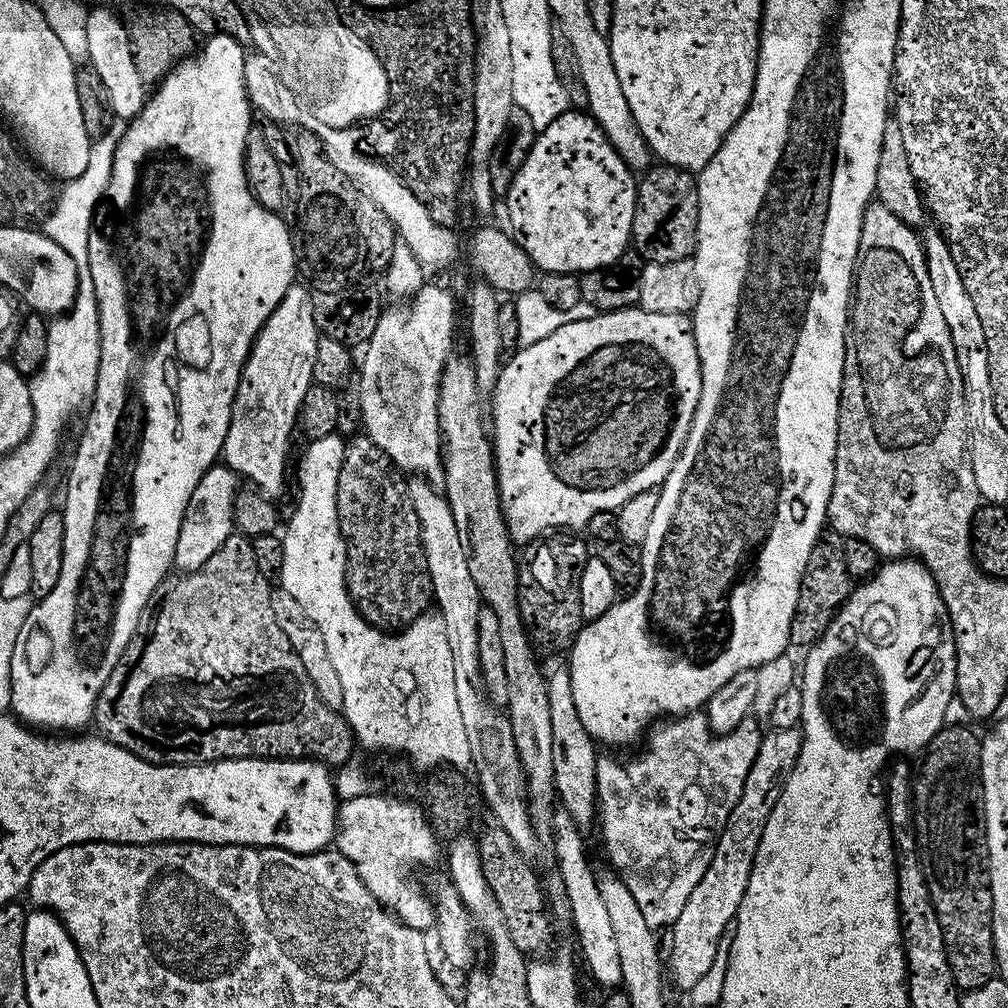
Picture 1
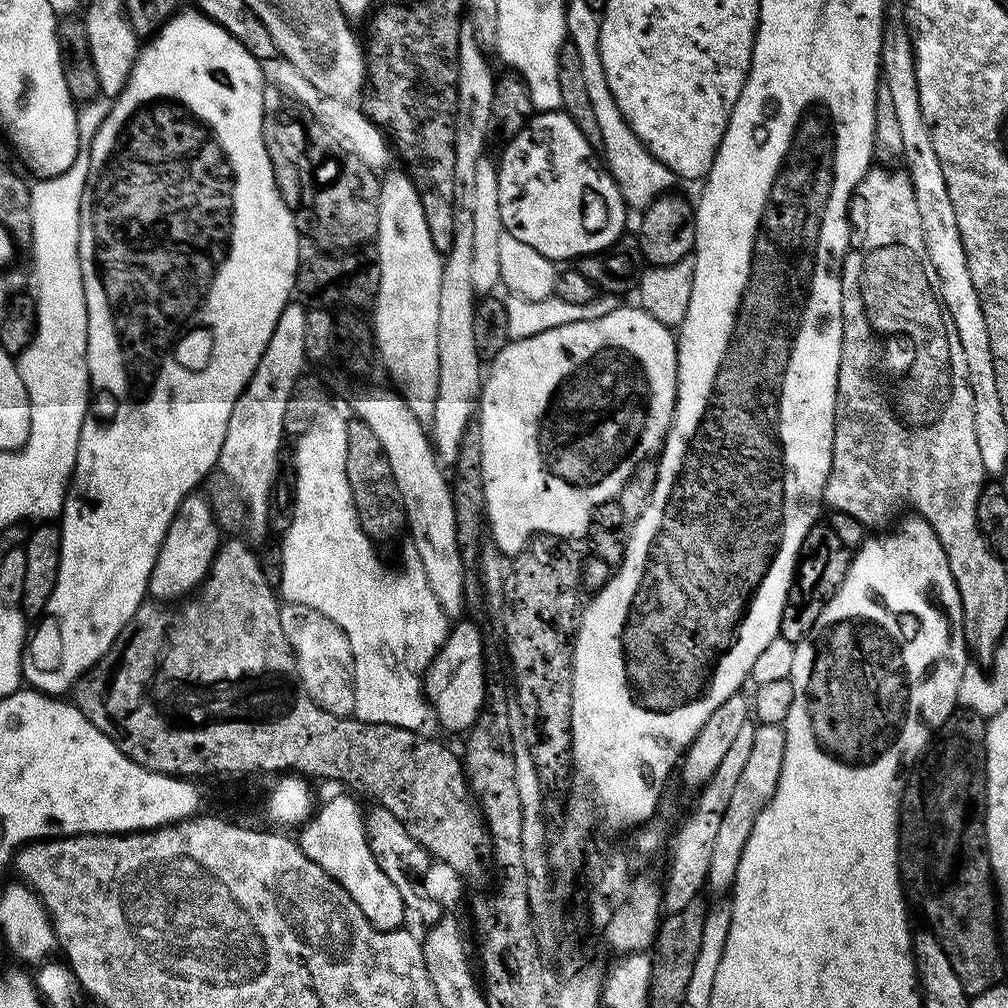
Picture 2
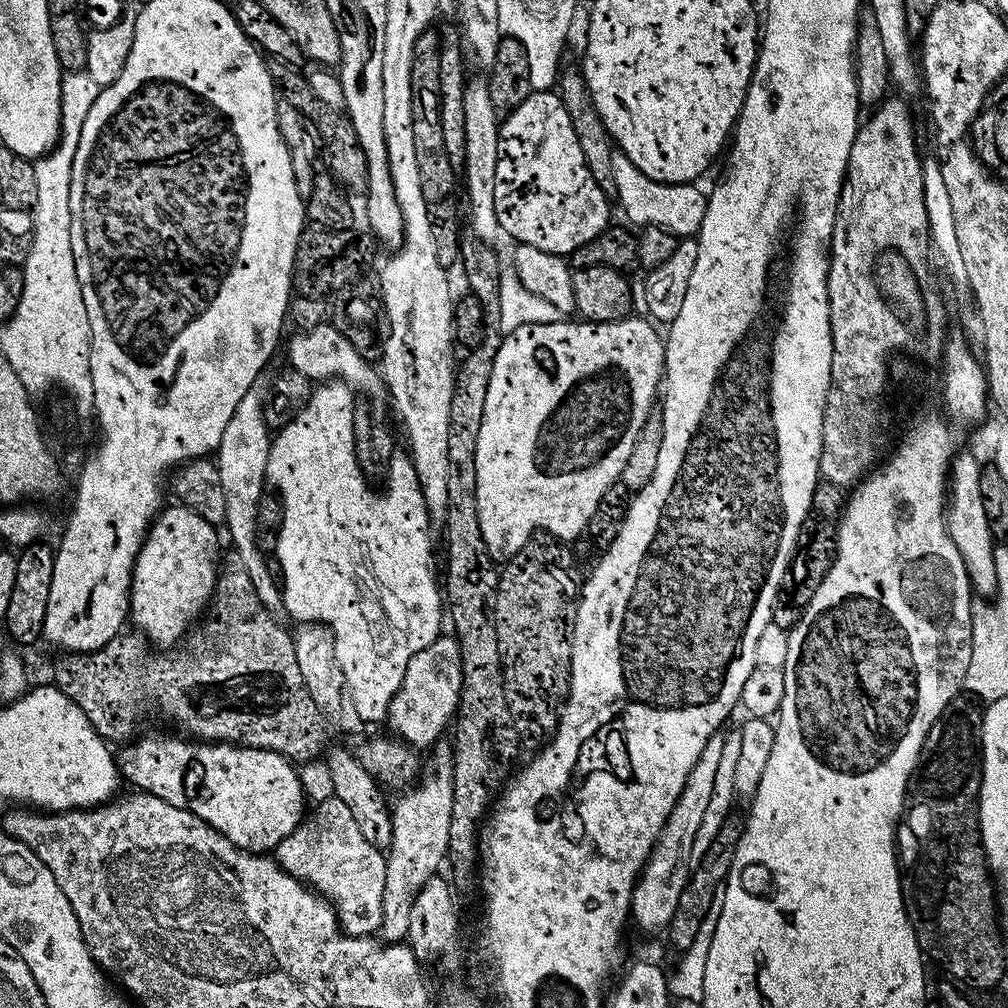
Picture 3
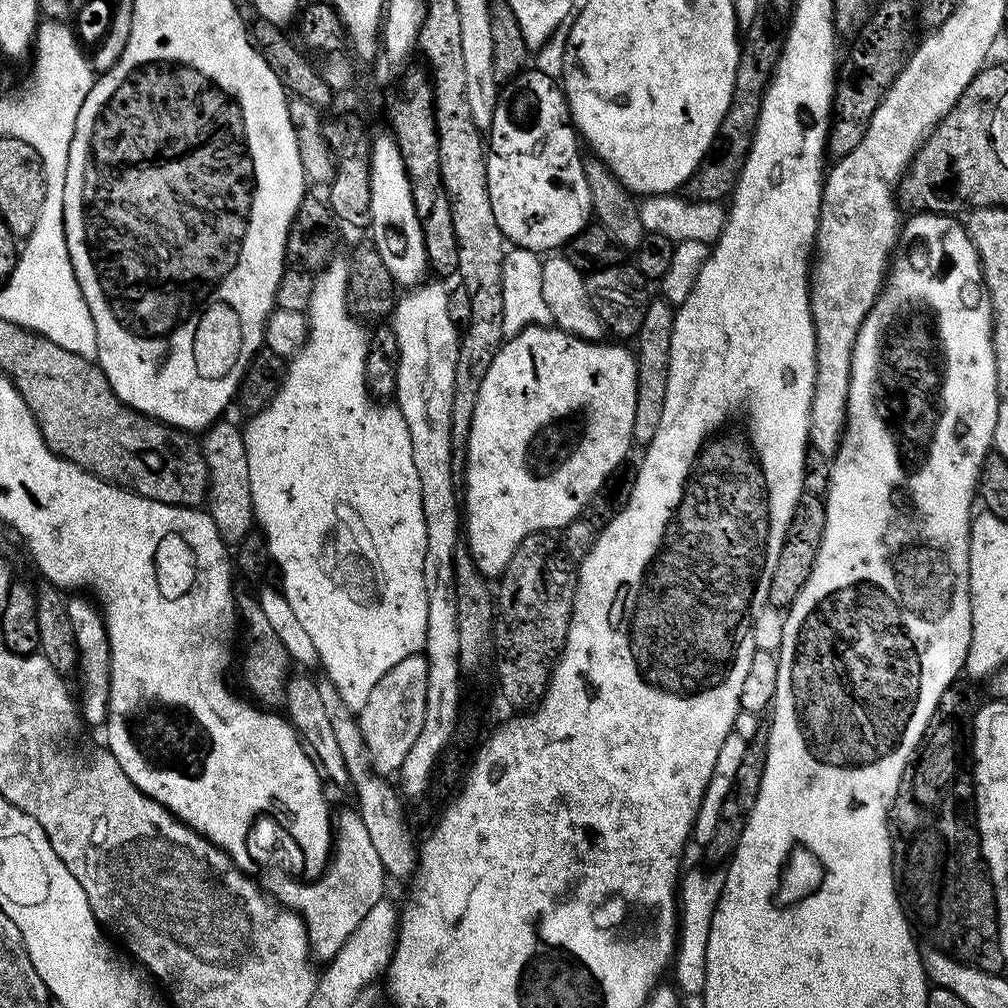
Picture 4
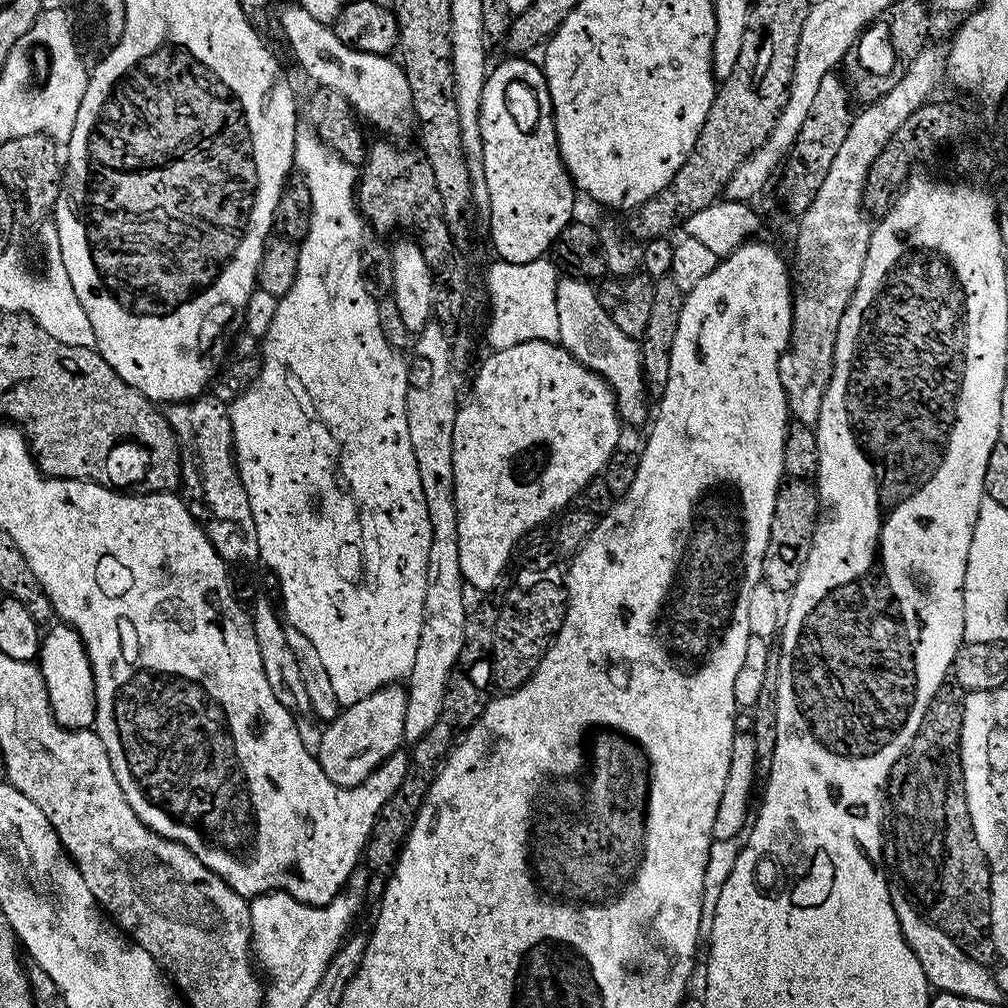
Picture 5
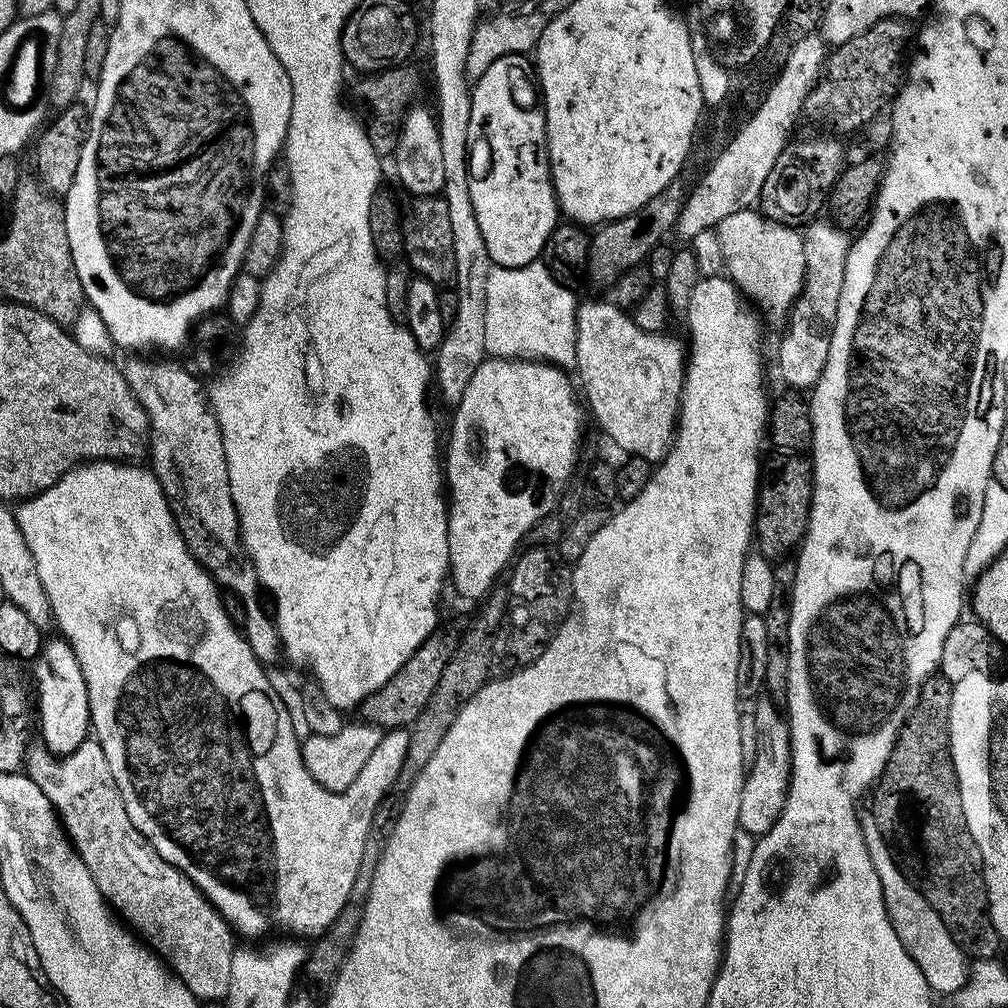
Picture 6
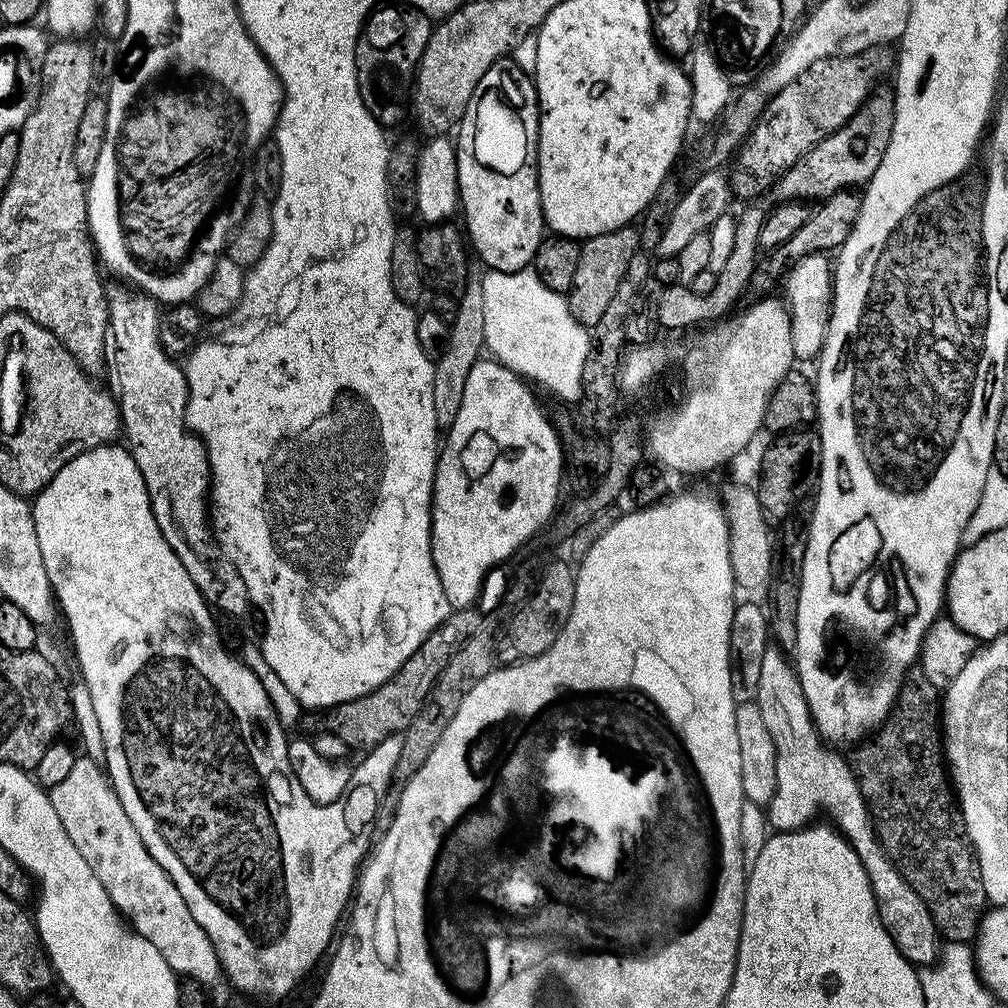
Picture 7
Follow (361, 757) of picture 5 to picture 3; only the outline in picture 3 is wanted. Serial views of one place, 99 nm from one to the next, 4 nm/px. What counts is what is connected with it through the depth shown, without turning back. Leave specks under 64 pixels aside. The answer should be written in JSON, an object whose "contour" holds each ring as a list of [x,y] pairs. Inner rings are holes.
{"contour":[[[442,634],[430,646],[418,650],[414,657],[410,658],[402,686],[388,704],[385,721],[391,728],[389,731],[397,739],[411,744],[417,750],[429,749],[443,737],[444,728],[447,724],[449,727],[455,717],[460,703],[461,684],[460,647],[453,635]]]}

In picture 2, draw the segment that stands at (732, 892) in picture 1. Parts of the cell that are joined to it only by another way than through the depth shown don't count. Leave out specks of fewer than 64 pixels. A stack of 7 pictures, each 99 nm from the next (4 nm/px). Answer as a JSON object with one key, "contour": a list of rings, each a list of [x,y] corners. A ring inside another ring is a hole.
{"contour":[[[757,723],[746,766],[730,793],[730,802],[726,802],[726,814],[722,814],[722,822],[718,822],[718,834],[714,834],[714,851],[710,854],[710,870],[706,881],[707,891],[727,893],[736,881],[738,862],[742,858],[742,850],[746,850],[746,838],[750,838],[750,830],[754,830],[758,814],[770,802],[778,786],[778,774],[782,772],[782,754],[786,754],[786,734],[783,727],[778,724]]]}

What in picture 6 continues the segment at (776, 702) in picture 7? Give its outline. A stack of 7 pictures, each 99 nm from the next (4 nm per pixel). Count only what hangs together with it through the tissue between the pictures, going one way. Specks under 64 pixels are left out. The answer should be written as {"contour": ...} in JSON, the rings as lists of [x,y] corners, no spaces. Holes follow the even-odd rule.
{"contour":[[[771,699],[760,701],[752,713],[757,730],[757,746],[754,749],[757,756],[753,768],[751,765],[746,772],[740,803],[740,828],[749,832],[752,837],[759,838],[776,825],[776,820],[784,812],[788,785],[792,779],[792,743],[785,713]],[[868,818],[863,821],[863,825],[864,841],[868,844],[868,853],[874,862],[878,882],[882,886],[886,914],[894,926],[894,934],[898,934],[910,958],[914,958],[918,970],[922,970],[928,987],[933,993],[955,994],[959,992],[970,975],[970,964],[966,959],[964,949],[952,937],[950,930],[942,922],[938,910],[934,910],[934,906],[930,906],[930,902],[926,902],[924,895],[912,885],[909,873],[898,863],[897,857],[888,847],[888,841],[878,830],[876,821]]]}

